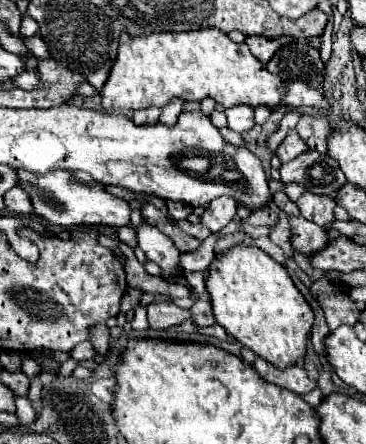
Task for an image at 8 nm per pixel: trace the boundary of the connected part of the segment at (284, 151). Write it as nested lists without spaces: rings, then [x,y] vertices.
[[[290,132],[290,134],[282,140],[282,144],[278,146],[276,154],[278,154],[280,162],[288,162],[288,160],[294,160],[296,156],[300,156],[300,154],[306,152],[306,150],[308,150],[306,142],[304,142],[296,132]]]

